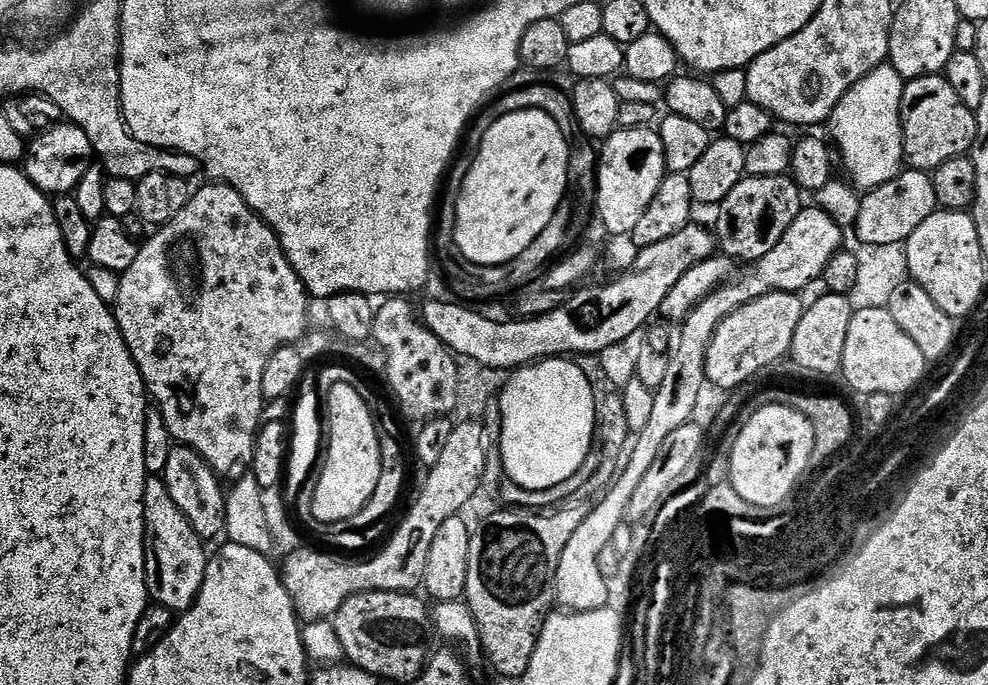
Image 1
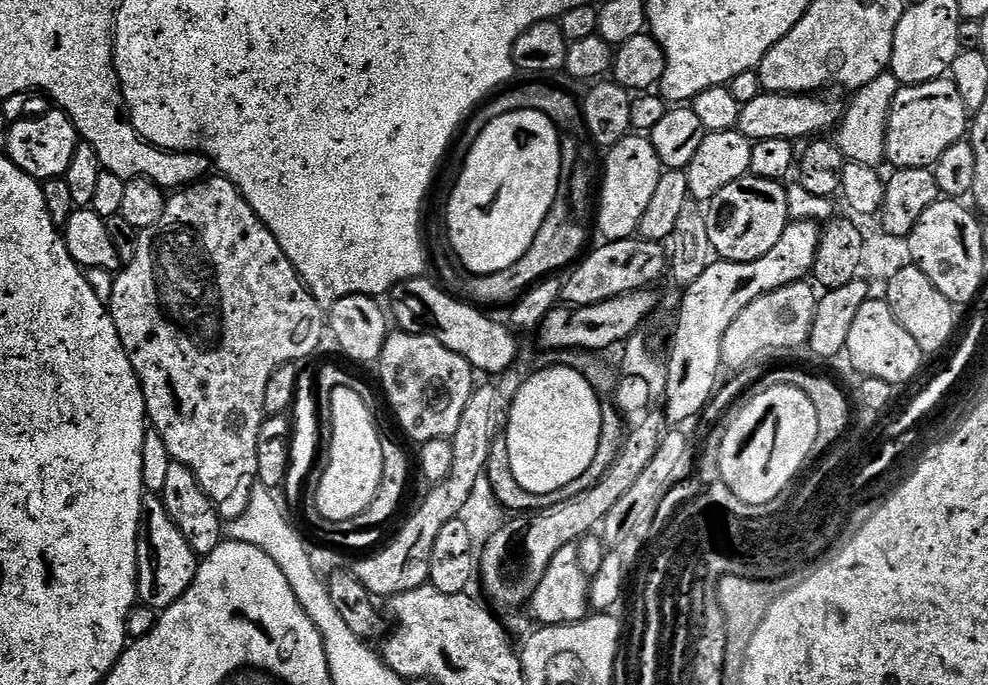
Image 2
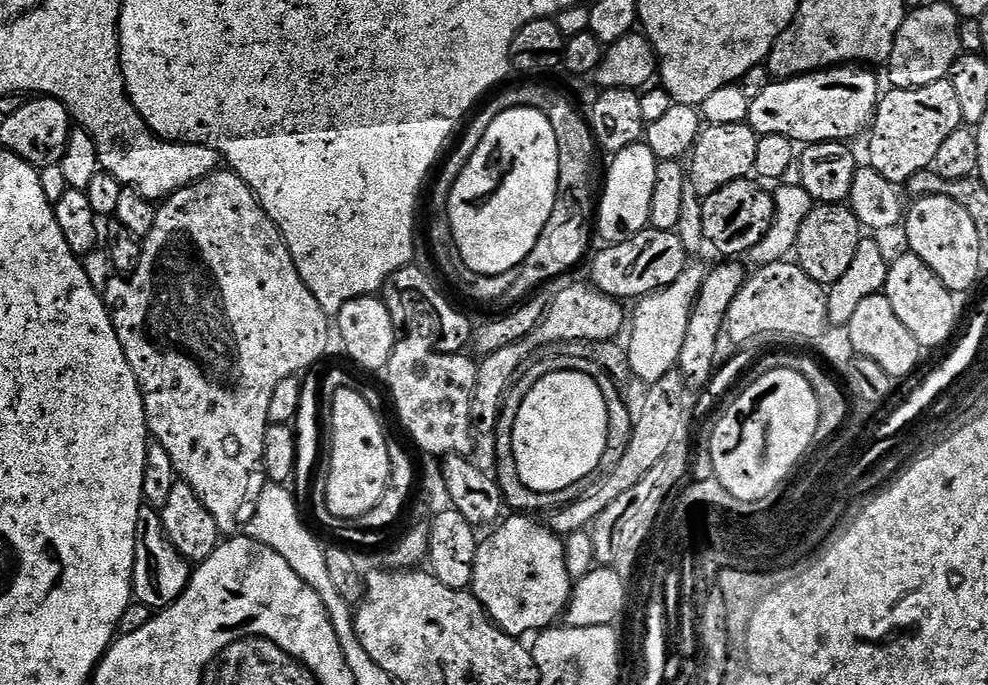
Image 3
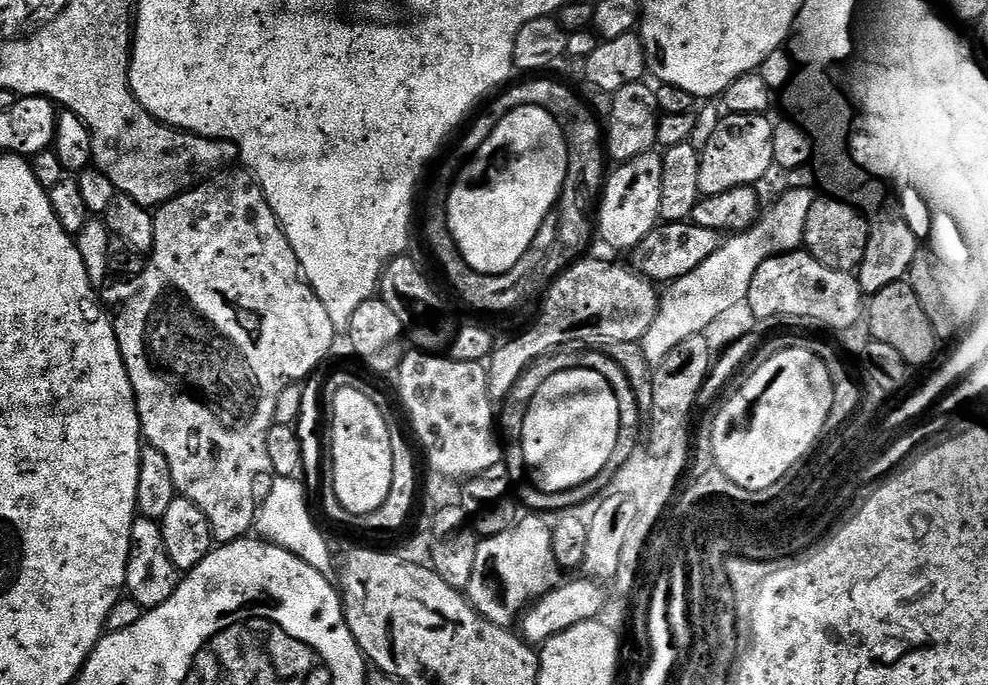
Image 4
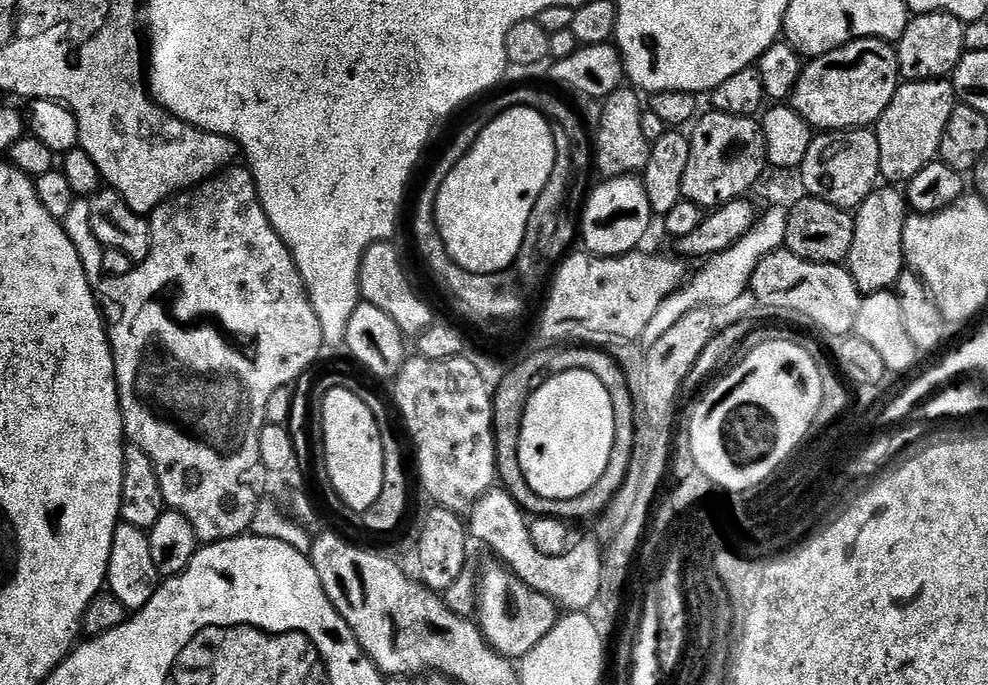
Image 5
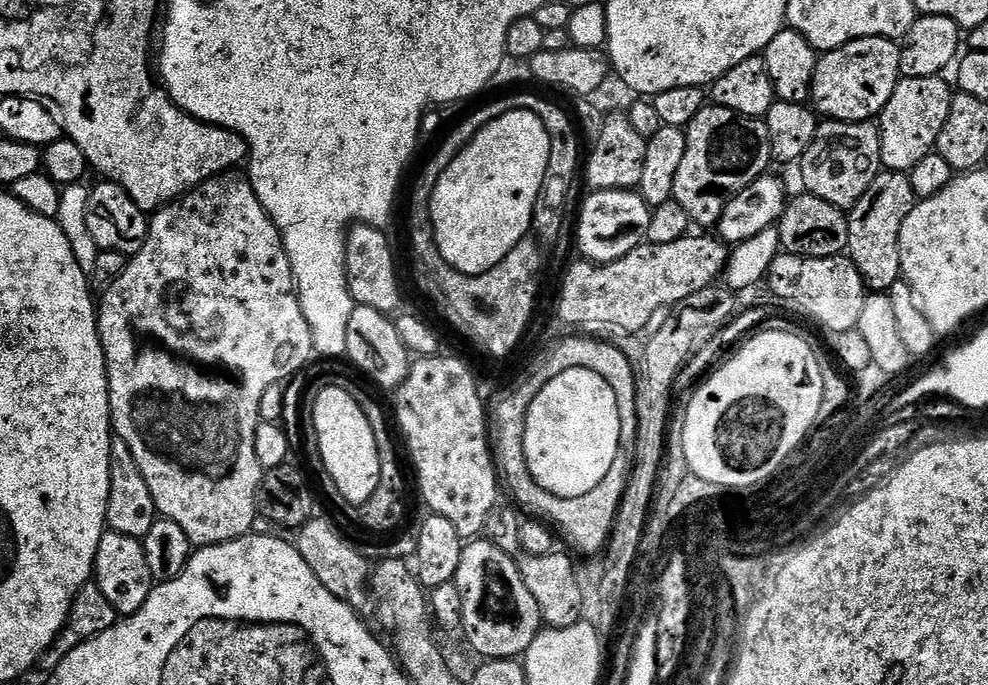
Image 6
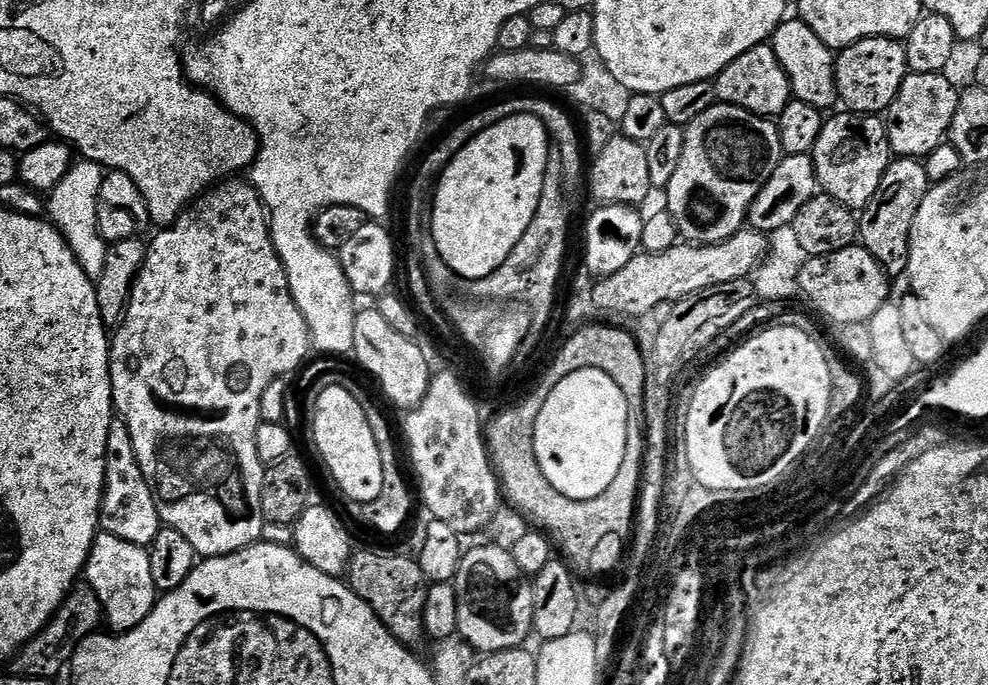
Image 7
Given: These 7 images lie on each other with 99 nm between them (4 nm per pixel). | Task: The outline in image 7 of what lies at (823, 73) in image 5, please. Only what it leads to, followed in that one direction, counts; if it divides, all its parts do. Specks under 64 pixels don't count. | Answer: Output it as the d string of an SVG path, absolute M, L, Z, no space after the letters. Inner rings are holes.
M871 36L859 40L836 56L836 95L839 103L849 112L887 113L909 72L907 47L899 39Z

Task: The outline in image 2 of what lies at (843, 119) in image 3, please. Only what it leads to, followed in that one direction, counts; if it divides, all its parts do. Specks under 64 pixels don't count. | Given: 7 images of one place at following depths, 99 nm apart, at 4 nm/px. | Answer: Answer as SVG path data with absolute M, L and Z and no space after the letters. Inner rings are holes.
M761 91L760 96L754 98L754 102L746 102L741 107L738 130L747 140L753 142L766 138L800 142L805 138L819 137L827 133L824 132L827 128L828 131L835 129L842 115L842 104L836 100L823 100L822 97L824 96L820 94L784 95Z

